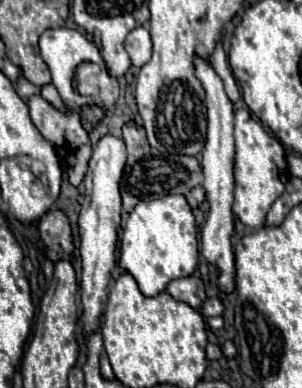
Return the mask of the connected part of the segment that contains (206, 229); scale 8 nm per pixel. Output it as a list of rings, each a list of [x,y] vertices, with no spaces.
[[[194,55],[194,73],[198,81],[202,83],[206,91],[206,121],[208,121],[208,133],[206,133],[206,145],[202,151],[202,173],[204,173],[204,189],[210,203],[208,219],[200,233],[200,251],[206,257],[208,263],[218,267],[218,279],[216,287],[222,293],[232,293],[236,289],[236,259],[230,243],[230,235],[234,231],[234,215],[232,215],[232,201],[234,201],[234,137],[232,137],[232,125],[234,125],[234,105],[228,99],[224,91],[224,83],[210,65],[208,59]]]

